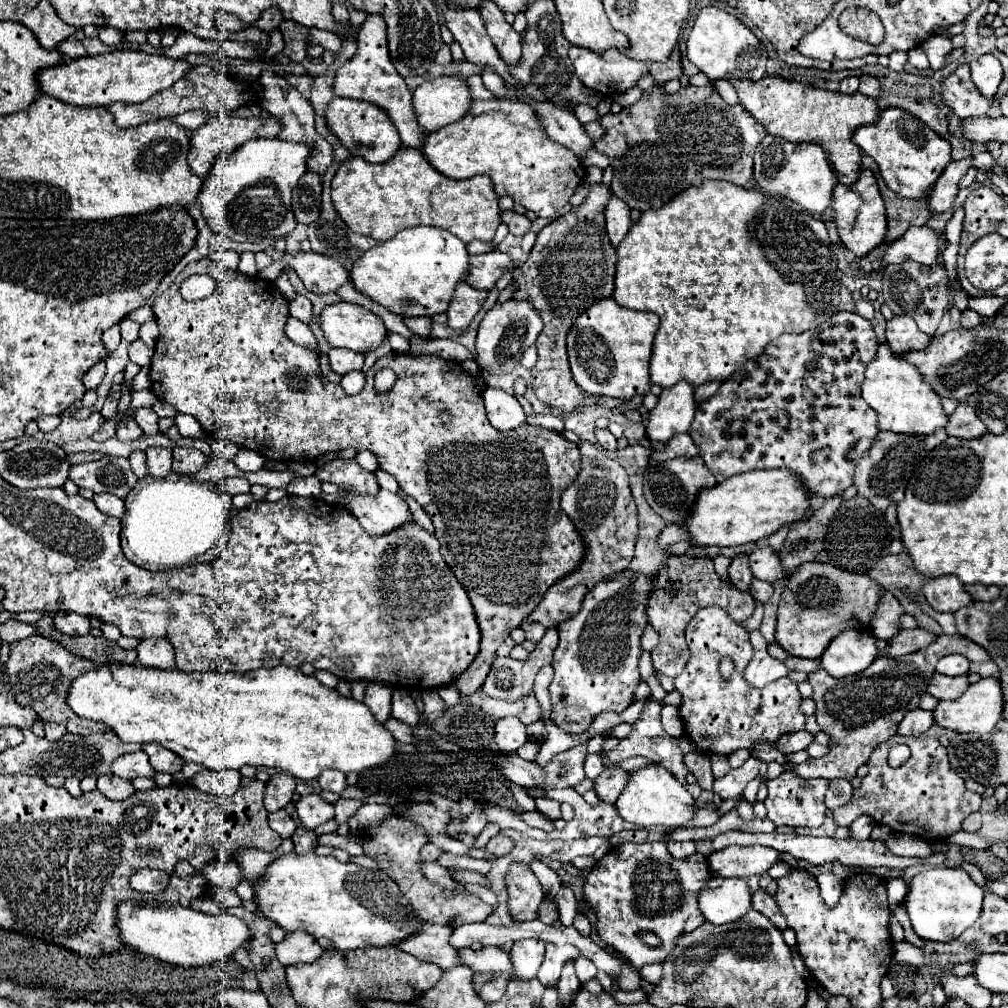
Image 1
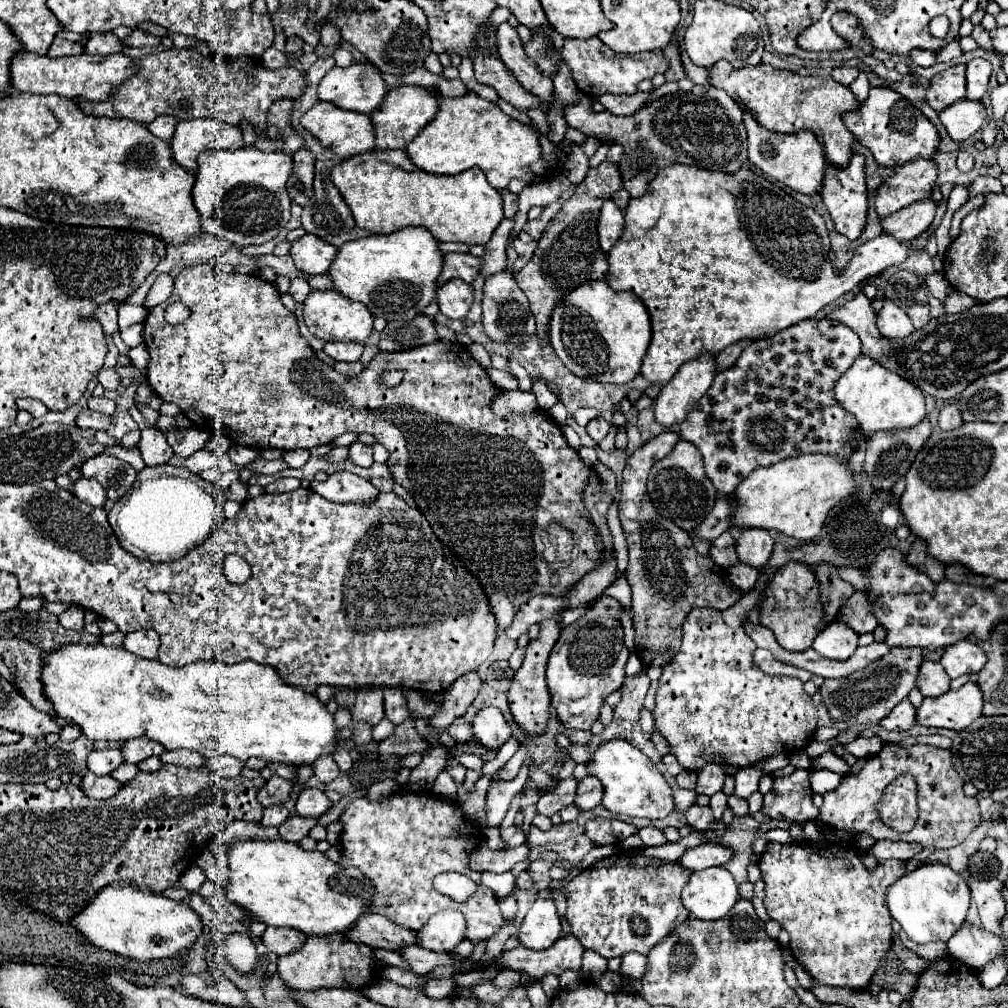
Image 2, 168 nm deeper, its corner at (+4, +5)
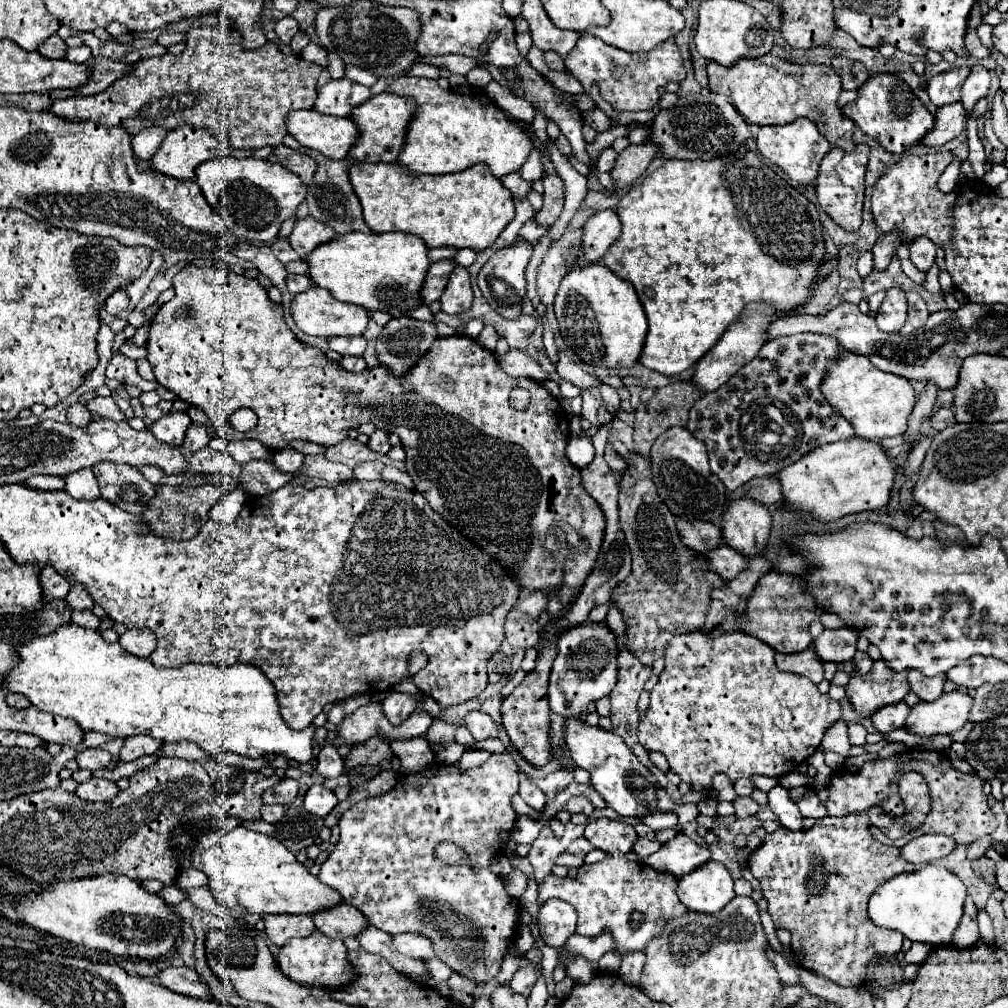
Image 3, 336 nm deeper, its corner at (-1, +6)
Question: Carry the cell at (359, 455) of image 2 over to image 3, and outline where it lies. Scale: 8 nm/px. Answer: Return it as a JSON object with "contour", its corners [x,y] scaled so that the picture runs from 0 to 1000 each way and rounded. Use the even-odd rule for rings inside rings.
{"contour":[[[374,426],[374,428],[366,434],[366,445],[368,445],[368,447],[374,447],[374,449],[384,449],[384,447],[388,445],[386,430]]]}

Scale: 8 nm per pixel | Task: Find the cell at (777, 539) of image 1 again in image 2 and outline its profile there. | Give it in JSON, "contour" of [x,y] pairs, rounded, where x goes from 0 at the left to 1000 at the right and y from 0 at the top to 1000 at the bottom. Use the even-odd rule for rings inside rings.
{"contour":[[[756,567],[750,585],[736,591],[726,603],[688,603],[677,619],[679,631],[675,645],[659,661],[655,685],[651,687],[651,704],[647,708],[651,712],[651,724],[665,738],[665,746],[685,766],[690,766],[704,756],[744,760],[760,750],[786,748],[808,730],[812,714],[810,700],[806,698],[806,692],[798,687],[796,675],[784,671],[762,671],[746,661],[746,647],[750,645],[750,639],[744,635],[744,631],[740,631],[738,617],[742,609],[754,601],[762,577],[764,569]]]}

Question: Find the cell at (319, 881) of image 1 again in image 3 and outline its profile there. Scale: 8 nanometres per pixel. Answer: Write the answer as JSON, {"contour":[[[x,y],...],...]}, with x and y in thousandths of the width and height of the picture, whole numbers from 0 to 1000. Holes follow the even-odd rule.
{"contour":[[[235,820],[225,826],[211,824],[211,822],[199,824],[199,828],[193,832],[191,842],[189,842],[189,860],[197,862],[205,868],[207,884],[219,898],[223,898],[227,902],[231,900],[231,902],[255,906],[255,908],[277,908],[277,906],[311,908],[318,902],[326,902],[326,900],[332,900],[334,896],[338,896],[338,888],[334,884],[330,884],[328,880],[320,878],[314,870],[311,870],[305,864],[305,860],[299,858],[285,840],[281,840],[281,836],[277,836],[275,832],[271,832],[267,828],[245,824],[243,820]]]}

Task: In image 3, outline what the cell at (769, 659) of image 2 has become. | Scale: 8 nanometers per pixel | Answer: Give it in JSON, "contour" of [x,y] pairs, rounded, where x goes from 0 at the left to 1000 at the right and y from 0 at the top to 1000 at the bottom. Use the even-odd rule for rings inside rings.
{"contour":[[[807,642],[795,646],[795,648],[789,648],[789,650],[771,648],[769,656],[771,656],[773,666],[783,666],[783,668],[801,672],[809,680],[813,680],[816,676],[816,660],[813,658]]]}

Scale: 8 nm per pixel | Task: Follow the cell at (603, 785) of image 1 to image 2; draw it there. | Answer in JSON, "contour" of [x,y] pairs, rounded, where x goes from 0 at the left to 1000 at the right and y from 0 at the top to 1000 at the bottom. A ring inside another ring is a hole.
{"contour":[[[581,770],[573,776],[573,788],[571,788],[571,800],[577,804],[585,804],[597,796],[597,776],[589,770]]]}

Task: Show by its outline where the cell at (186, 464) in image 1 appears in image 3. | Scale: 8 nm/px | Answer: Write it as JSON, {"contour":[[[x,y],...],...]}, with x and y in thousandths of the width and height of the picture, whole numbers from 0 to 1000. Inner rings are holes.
{"contour":[[[189,420],[189,424],[186,426],[186,432],[184,432],[184,443],[186,443],[188,447],[197,447],[197,445],[201,445],[205,439],[207,439],[205,424]]]}

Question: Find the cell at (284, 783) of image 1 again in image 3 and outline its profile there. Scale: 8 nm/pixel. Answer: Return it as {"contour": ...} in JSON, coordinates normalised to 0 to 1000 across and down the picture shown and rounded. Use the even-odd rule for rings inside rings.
{"contour":[[[281,773],[273,781],[265,783],[259,789],[261,797],[279,797],[279,799],[289,799],[293,791],[295,791],[295,775],[293,773]]]}

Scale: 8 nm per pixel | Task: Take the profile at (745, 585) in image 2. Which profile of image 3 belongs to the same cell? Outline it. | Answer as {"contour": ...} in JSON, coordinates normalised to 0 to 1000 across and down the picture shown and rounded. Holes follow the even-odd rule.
{"contour":[[[719,539],[709,543],[709,547],[703,547],[699,553],[701,553],[703,564],[713,568],[719,576],[729,574],[737,564],[741,564],[741,557],[737,555],[737,551],[721,543]]]}

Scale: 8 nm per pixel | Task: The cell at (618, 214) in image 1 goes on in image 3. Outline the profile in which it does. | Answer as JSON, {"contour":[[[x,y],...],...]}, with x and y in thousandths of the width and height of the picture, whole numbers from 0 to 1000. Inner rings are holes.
{"contour":[[[608,207],[590,211],[578,225],[576,235],[576,261],[590,261],[598,257],[600,249],[616,231],[616,219]]]}

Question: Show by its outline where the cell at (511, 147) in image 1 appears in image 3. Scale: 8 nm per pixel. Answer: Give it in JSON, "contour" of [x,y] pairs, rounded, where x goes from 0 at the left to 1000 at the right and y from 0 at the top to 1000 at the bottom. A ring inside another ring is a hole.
{"contour":[[[400,74],[394,76],[382,90],[412,100],[412,120],[406,120],[394,162],[414,174],[453,172],[471,162],[481,162],[487,172],[497,178],[503,172],[515,170],[529,148],[525,136],[505,122],[491,102],[473,96],[473,90],[467,86],[459,86],[455,94],[453,88],[438,88],[430,78]]]}

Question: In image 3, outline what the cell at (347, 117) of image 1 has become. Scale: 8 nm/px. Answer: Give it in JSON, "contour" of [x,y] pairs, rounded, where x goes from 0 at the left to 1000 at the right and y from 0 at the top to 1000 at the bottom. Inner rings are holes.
{"contour":[[[311,108],[289,110],[285,114],[285,132],[324,158],[340,158],[356,136],[354,124],[346,116],[318,114]]]}

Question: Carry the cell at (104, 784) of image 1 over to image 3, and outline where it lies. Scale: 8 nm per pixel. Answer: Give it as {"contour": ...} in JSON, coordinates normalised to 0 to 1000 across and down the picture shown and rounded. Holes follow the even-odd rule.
{"contour":[[[96,771],[76,779],[76,783],[74,783],[74,789],[78,793],[90,795],[90,797],[94,797],[94,795],[110,795],[110,793],[114,793],[116,787],[118,787],[118,783],[116,783],[116,779],[112,775],[96,773]]]}

